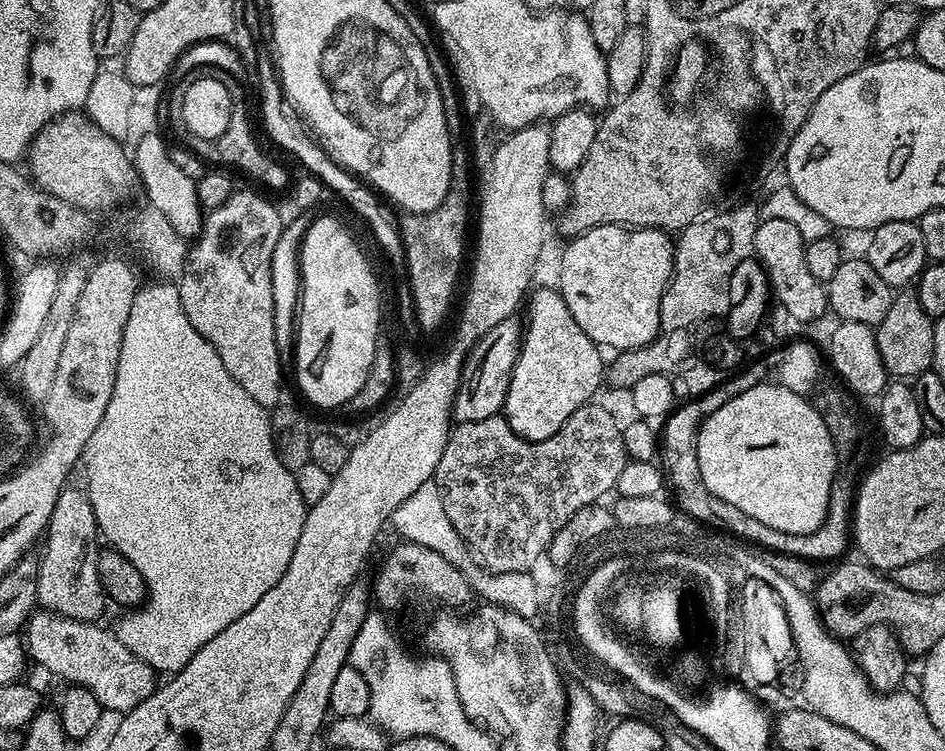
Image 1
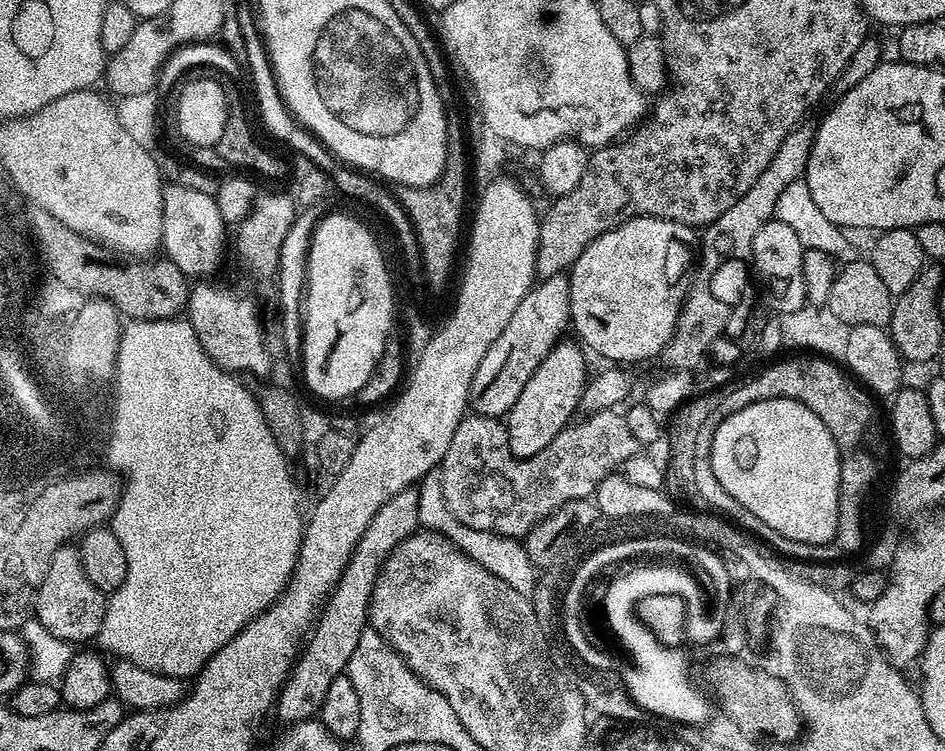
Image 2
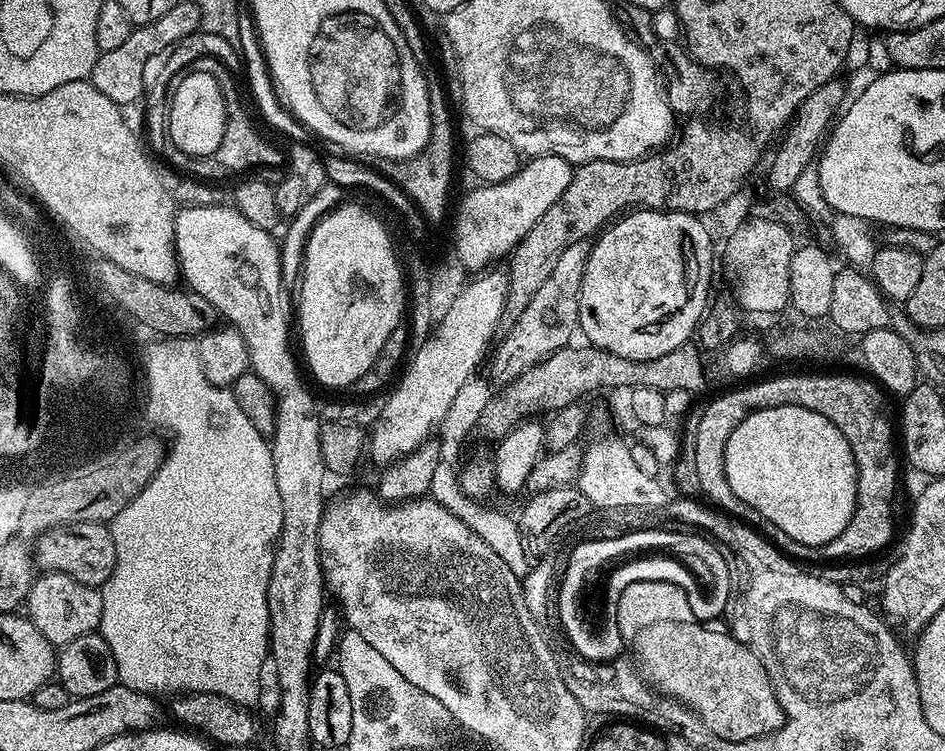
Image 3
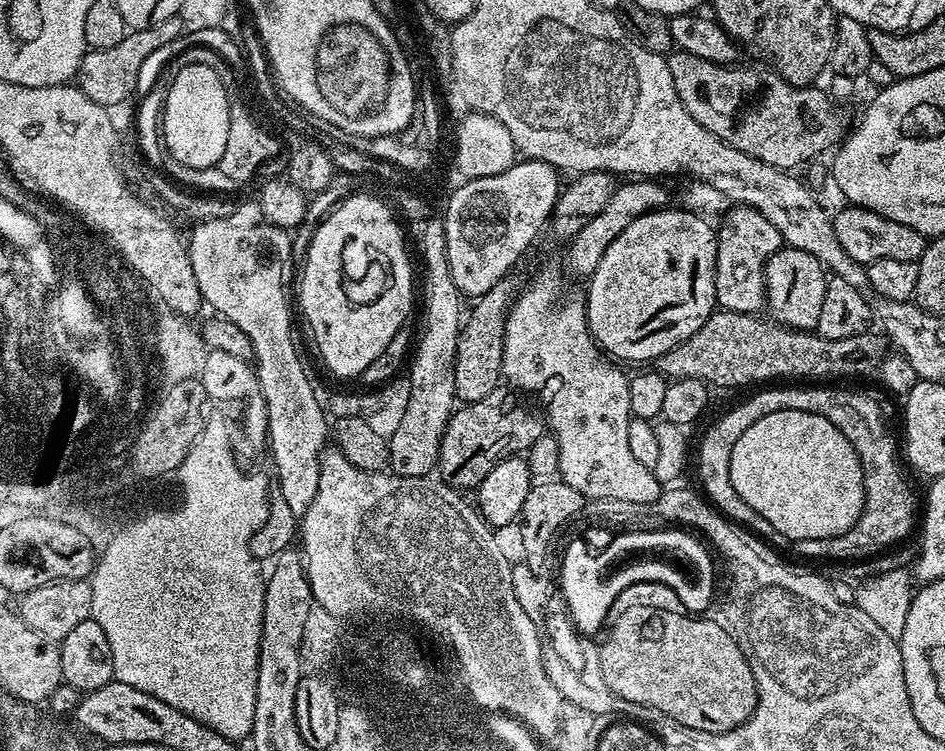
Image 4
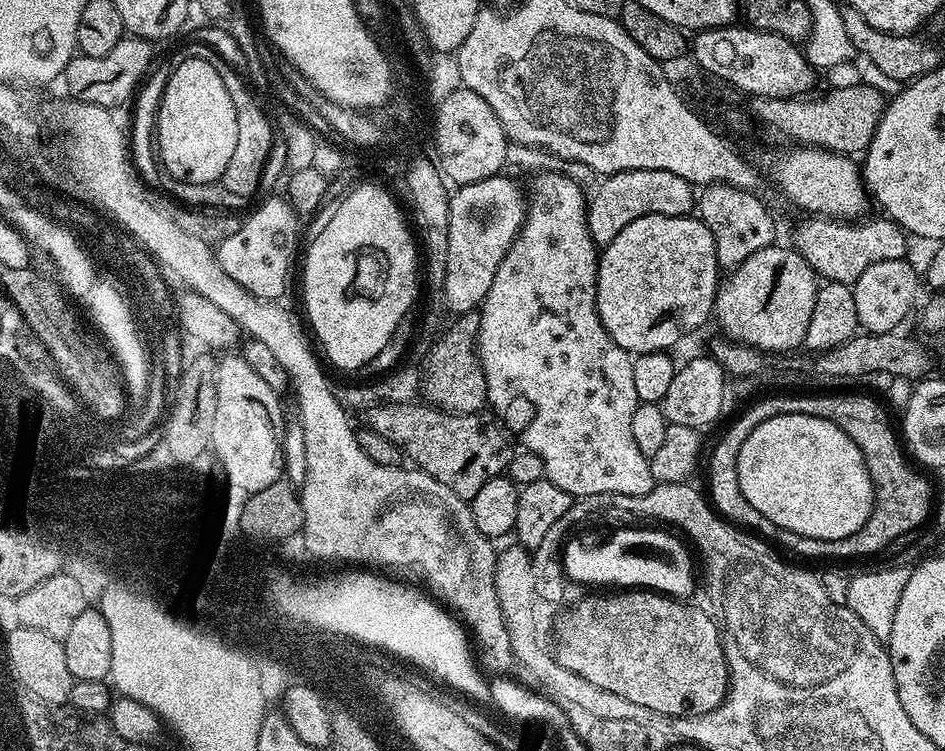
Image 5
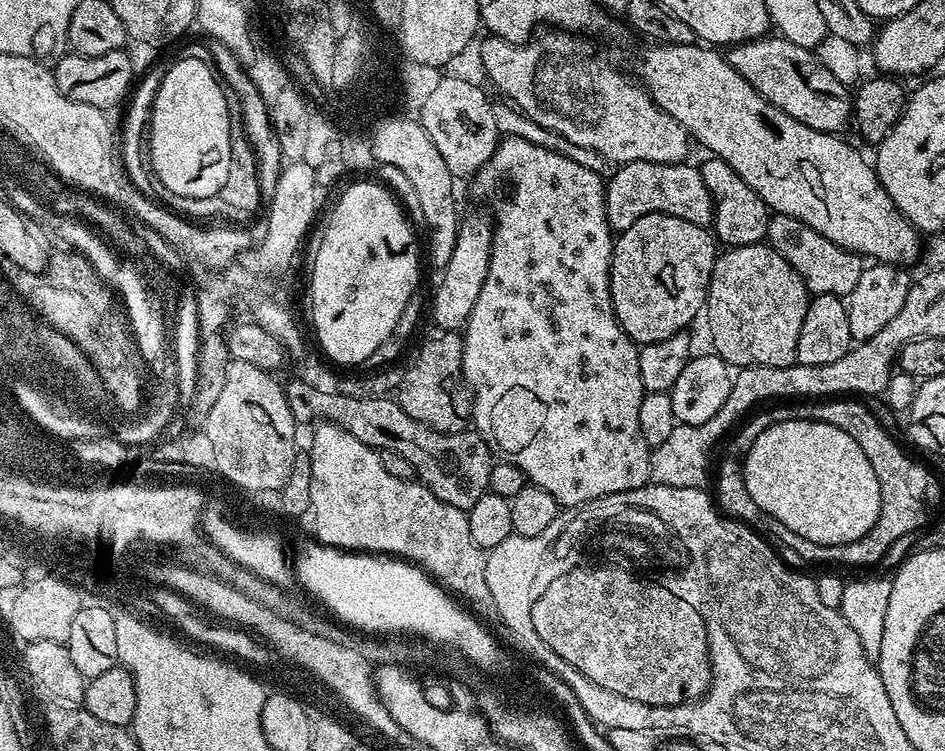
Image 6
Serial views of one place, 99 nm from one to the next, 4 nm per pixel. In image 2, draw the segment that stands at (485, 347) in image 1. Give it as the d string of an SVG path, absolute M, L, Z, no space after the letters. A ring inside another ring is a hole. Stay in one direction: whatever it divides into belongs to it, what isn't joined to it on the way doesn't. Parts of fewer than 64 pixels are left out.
M567 275L546 276L533 283L526 298L518 302L514 318L506 322L506 330L502 330L502 334L494 338L490 350L486 350L482 363L478 365L474 382L470 382L468 395L471 411L482 416L507 417L514 402L518 402L518 394L522 394L522 386L530 382L530 374L538 370L552 347L561 343L563 336L560 335L569 331L571 318Z

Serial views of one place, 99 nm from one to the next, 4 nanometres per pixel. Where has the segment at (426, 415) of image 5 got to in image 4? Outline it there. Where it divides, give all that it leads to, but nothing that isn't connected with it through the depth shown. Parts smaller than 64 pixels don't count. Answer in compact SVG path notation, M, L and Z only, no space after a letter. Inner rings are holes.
M501 386L490 390L486 398L473 404L457 407L448 420L440 443L439 475L444 483L457 490L475 490L482 478L498 466L506 456L527 453L538 438L546 435L546 420L539 411L527 408L516 401L517 393L511 387Z

